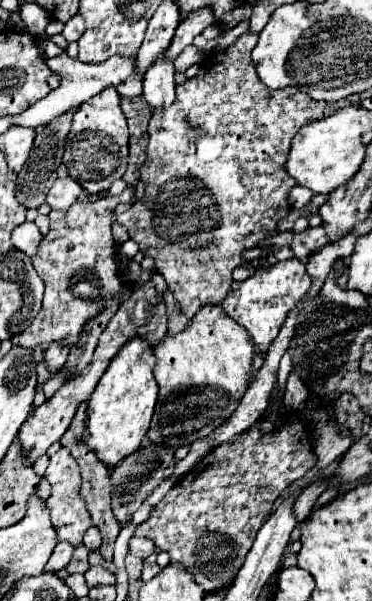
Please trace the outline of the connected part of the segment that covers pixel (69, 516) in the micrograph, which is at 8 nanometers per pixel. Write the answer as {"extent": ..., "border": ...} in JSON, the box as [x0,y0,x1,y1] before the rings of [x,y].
{"extent":[45,448,91,574],"border":[[[61,448],[57,454],[51,456],[51,462],[49,462],[49,468],[45,472],[45,478],[51,482],[53,490],[51,490],[51,496],[47,500],[47,508],[51,512],[51,524],[53,526],[61,526],[61,540],[69,540],[71,544],[75,544],[75,554],[71,558],[71,574],[73,572],[87,572],[89,568],[89,562],[87,562],[87,554],[89,550],[83,546],[83,542],[79,538],[75,538],[79,534],[79,530],[75,528],[89,528],[91,526],[91,516],[85,508],[85,502],[81,500],[79,496],[79,486],[81,486],[81,476],[79,476],[79,466],[75,462],[75,458],[71,456],[71,452],[67,448]]]}

